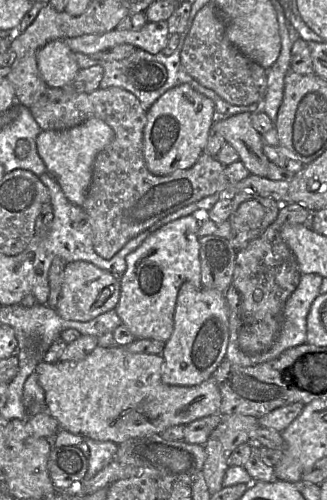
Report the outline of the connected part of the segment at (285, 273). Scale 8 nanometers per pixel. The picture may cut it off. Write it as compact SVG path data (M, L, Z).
M299 204L281 205L276 220L259 237L251 240L245 248L236 253L232 285L240 295L238 345L246 354L268 351L279 335L285 303L297 288L302 276L296 257L282 240L280 230L284 225L303 224L309 218L310 213L308 209Z

